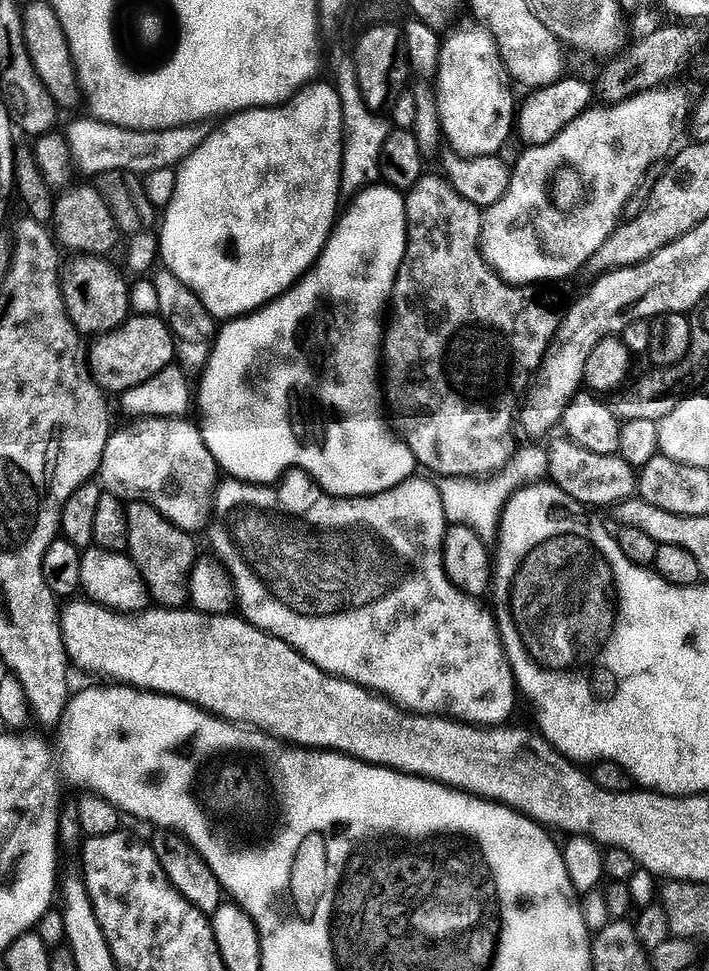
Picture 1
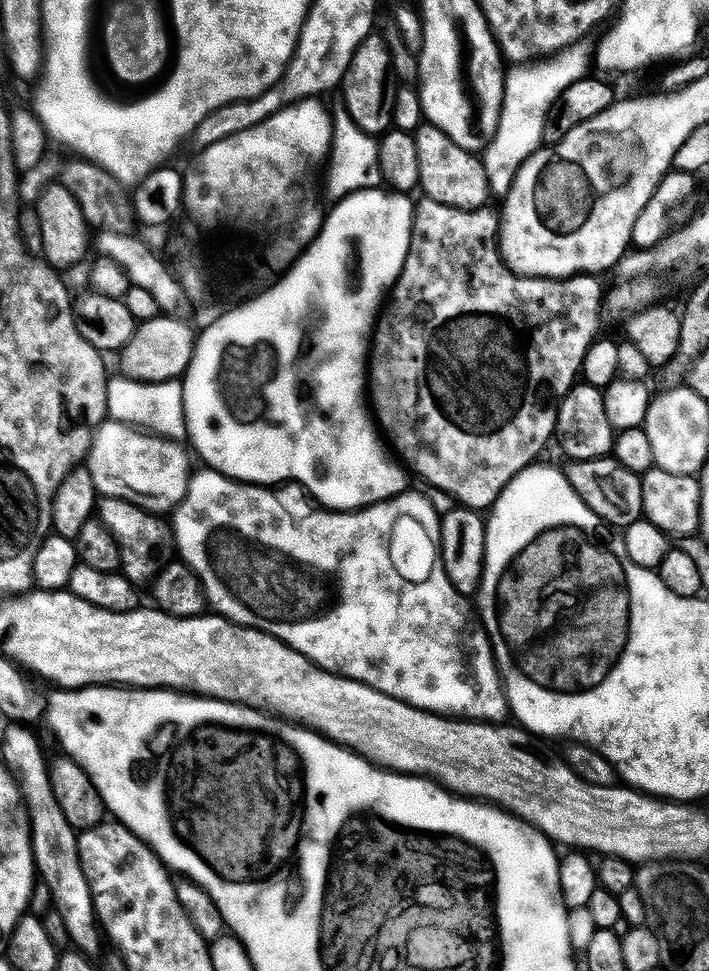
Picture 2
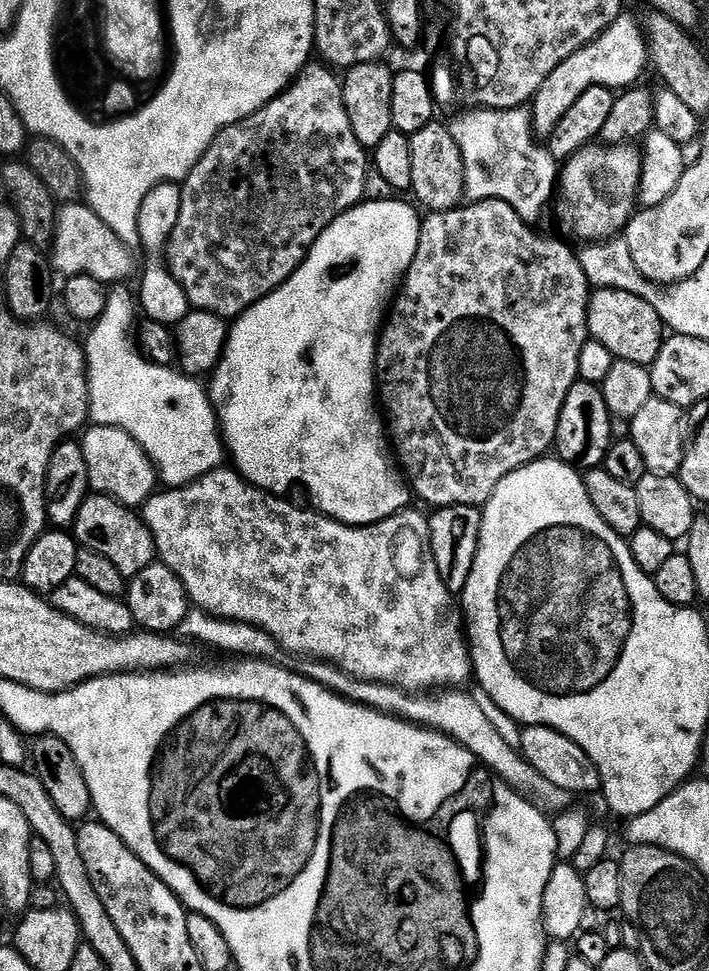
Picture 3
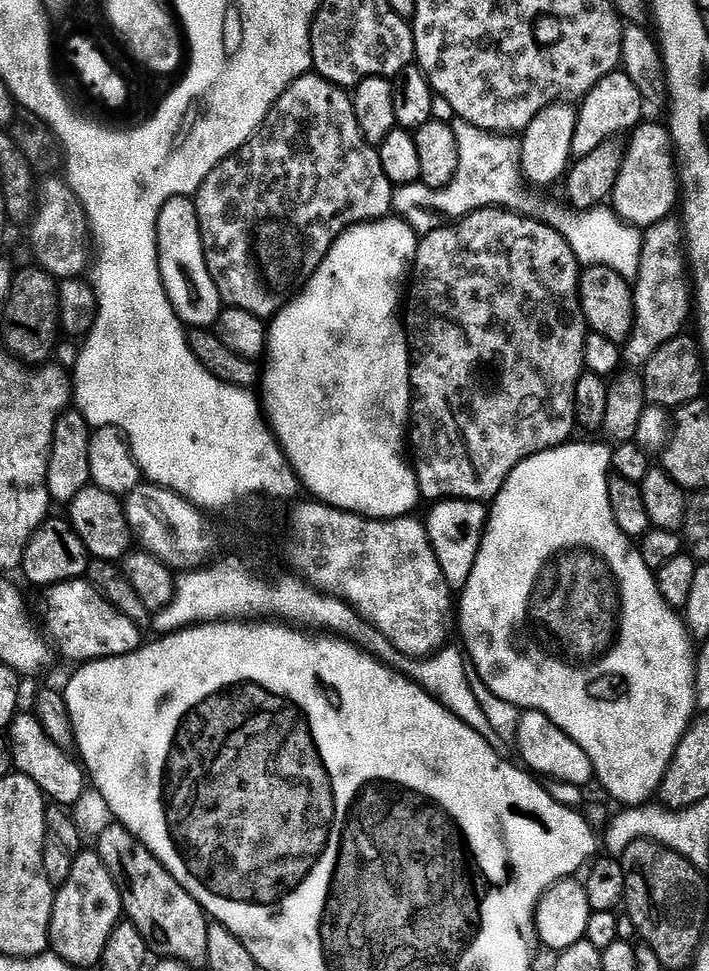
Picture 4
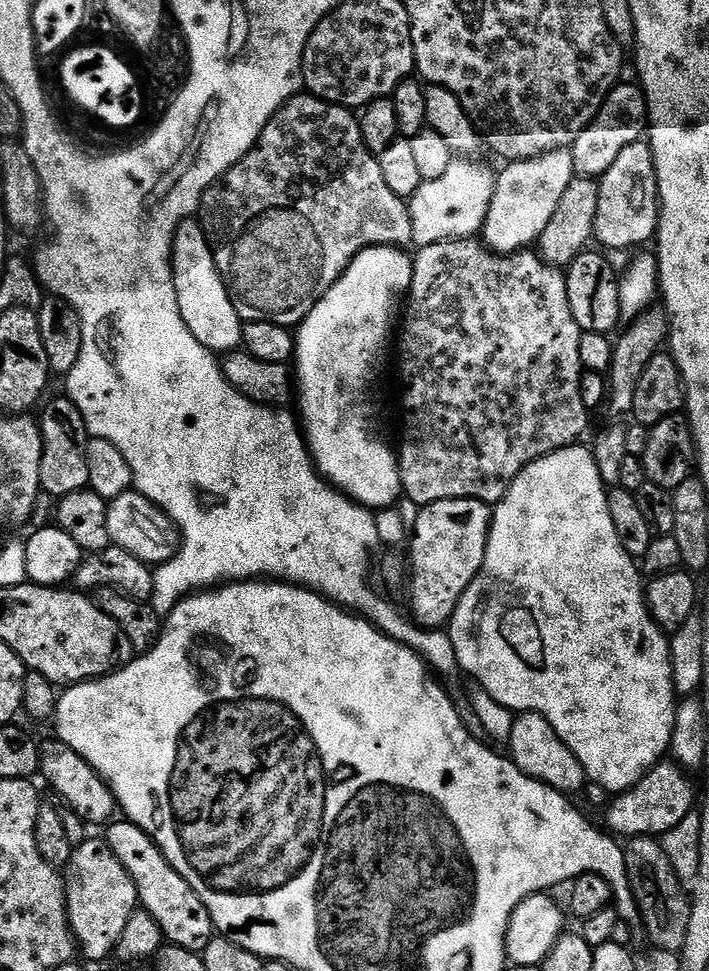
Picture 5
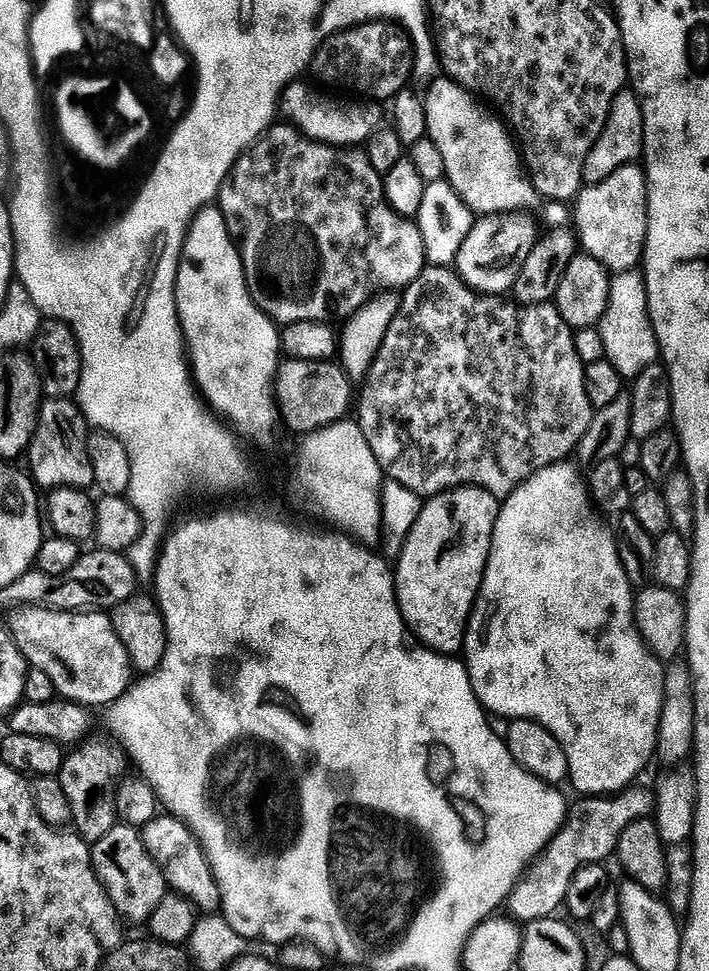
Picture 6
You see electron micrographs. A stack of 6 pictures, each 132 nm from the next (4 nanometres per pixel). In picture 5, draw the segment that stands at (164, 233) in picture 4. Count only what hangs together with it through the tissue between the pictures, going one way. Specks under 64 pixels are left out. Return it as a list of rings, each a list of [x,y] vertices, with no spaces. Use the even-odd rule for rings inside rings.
[[[189,218],[177,228],[172,243],[172,268],[181,316],[196,340],[215,354],[235,351],[243,341],[244,324],[228,296],[209,237],[199,221]]]

